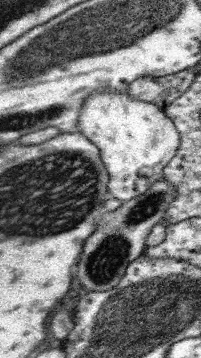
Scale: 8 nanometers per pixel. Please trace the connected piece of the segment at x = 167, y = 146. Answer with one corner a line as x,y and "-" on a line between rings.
110,90
106,93
92,94
84,103
79,129
100,148
104,164
112,176
107,184
107,190
115,200
124,203
145,194
155,182
165,178
164,170
175,158
181,145
180,132
165,109
147,101
133,100
129,92
114,93

